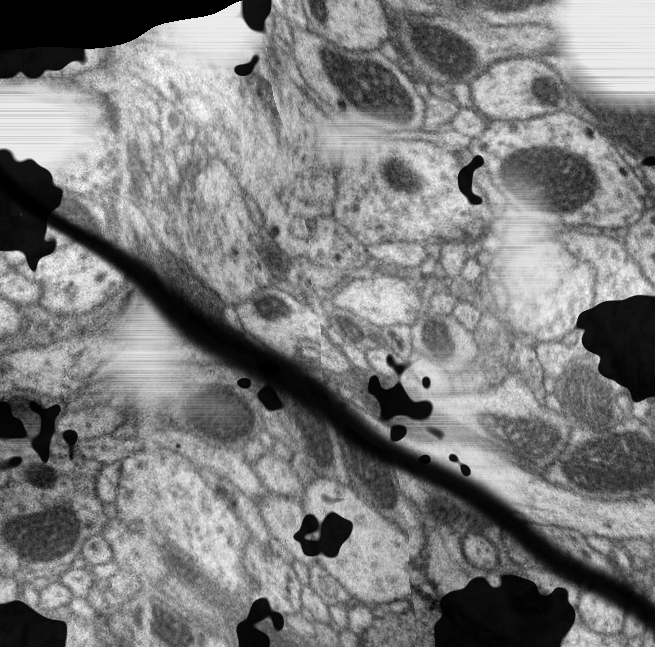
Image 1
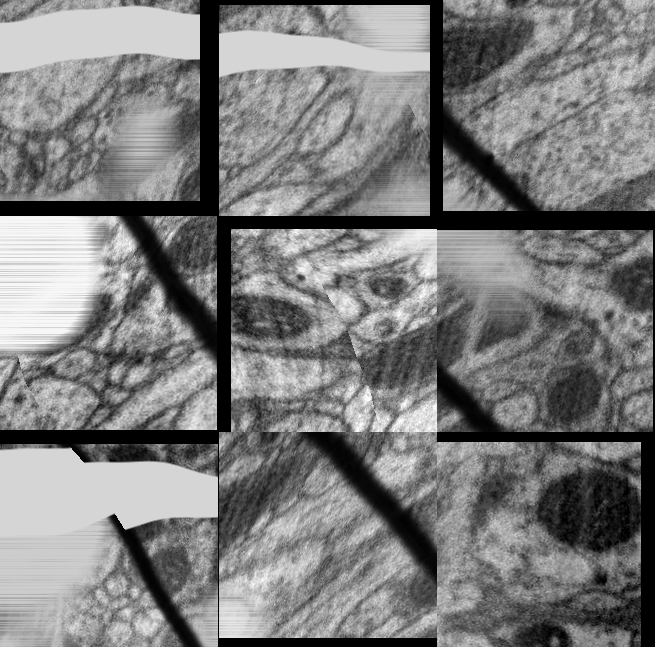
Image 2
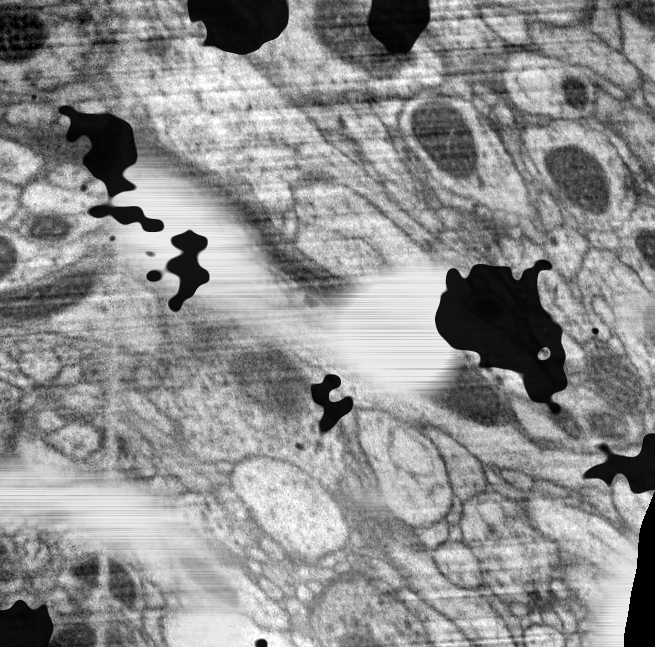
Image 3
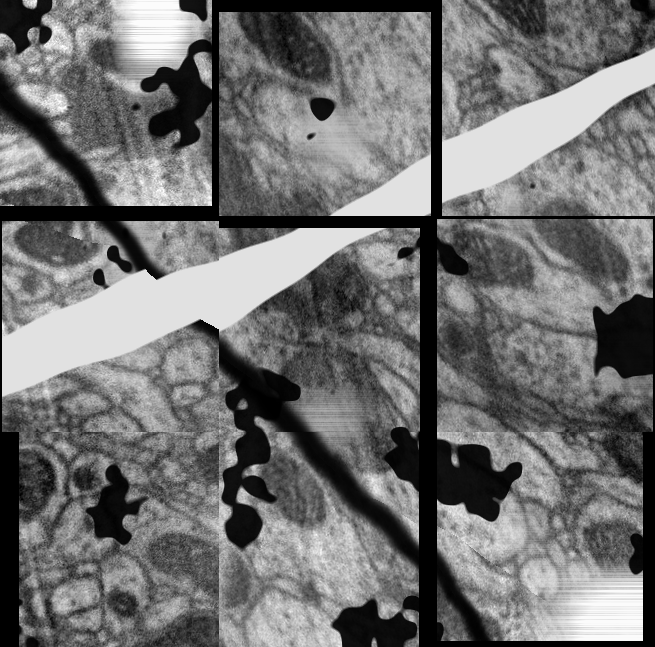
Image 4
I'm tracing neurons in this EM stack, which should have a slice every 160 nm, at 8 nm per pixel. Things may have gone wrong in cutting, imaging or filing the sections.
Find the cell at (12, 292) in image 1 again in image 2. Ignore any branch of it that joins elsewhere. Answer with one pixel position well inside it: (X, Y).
(557, 251)

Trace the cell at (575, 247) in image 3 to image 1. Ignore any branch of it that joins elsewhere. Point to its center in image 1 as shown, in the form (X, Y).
(549, 296)

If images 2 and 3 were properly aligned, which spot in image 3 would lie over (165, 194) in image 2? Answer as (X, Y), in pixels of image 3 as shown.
(160, 598)

